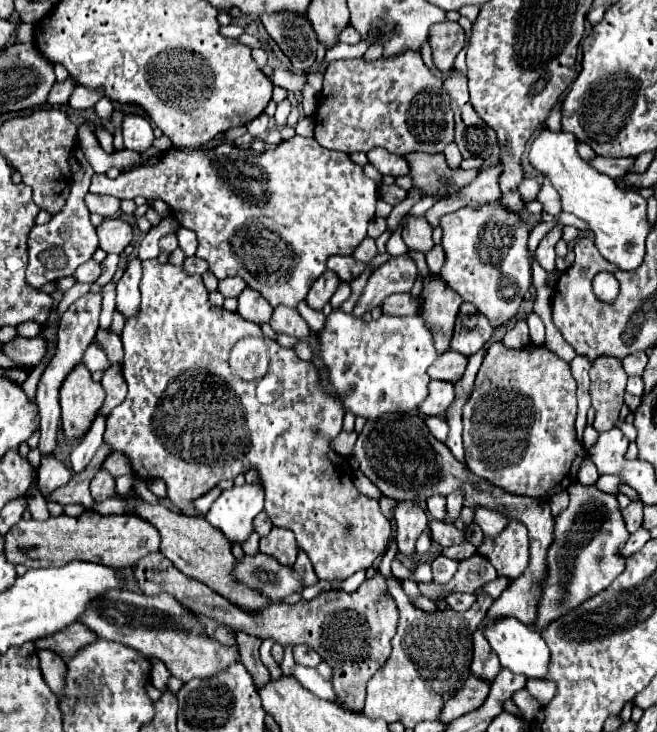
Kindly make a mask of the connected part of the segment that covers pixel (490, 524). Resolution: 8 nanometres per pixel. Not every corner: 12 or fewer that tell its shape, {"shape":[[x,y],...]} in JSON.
{"shape":[[476,508],[474,522],[496,538],[508,526],[506,516]]}

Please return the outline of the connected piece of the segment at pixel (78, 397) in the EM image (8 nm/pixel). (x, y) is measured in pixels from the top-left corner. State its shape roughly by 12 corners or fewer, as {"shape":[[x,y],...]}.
{"shape":[[80,364],[60,388],[64,438],[88,432],[104,388]]}

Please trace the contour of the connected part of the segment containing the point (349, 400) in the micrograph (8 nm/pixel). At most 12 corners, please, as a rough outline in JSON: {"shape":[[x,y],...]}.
{"shape":[[332,310],[318,356],[344,410],[416,410],[438,358],[422,316]]}

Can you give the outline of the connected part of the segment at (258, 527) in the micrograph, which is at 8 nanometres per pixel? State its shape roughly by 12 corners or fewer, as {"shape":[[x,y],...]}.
{"shape":[[266,512],[254,520],[254,530],[260,536],[272,530],[272,522]]}

